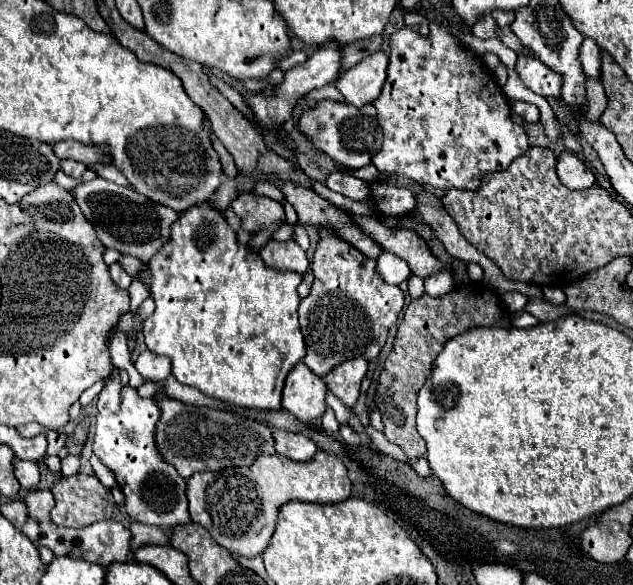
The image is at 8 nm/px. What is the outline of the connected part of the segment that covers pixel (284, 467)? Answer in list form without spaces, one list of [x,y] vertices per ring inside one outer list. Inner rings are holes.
[[[318,450],[316,456],[308,462],[294,462],[286,456],[274,454],[274,456],[258,456],[252,466],[248,468],[226,468],[218,472],[198,472],[186,480],[186,496],[188,496],[188,510],[190,518],[204,526],[210,536],[226,550],[230,550],[236,556],[258,556],[266,550],[274,526],[276,516],[280,512],[280,506],[290,500],[308,500],[308,502],[342,502],[350,496],[352,484],[348,484],[346,466],[340,462],[340,458],[332,452]]]

